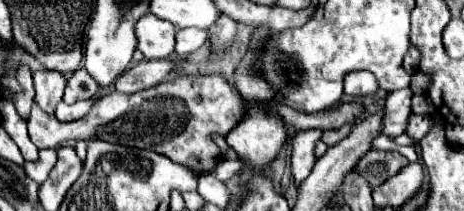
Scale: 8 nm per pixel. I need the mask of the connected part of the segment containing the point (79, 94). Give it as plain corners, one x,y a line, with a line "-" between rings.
80,67
72,73
72,77
66,83
64,101
66,103
76,103
76,101
92,99
96,91
98,91
96,81
92,77
88,77
88,71
84,71
84,67

